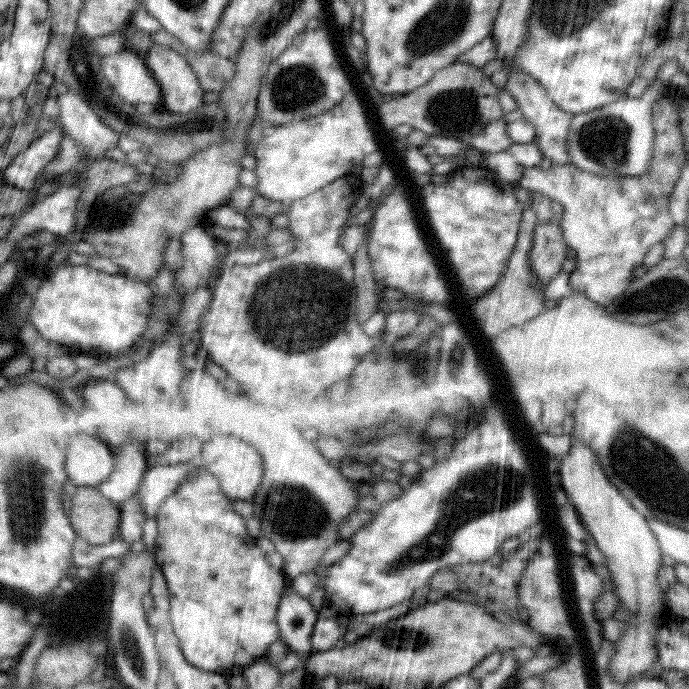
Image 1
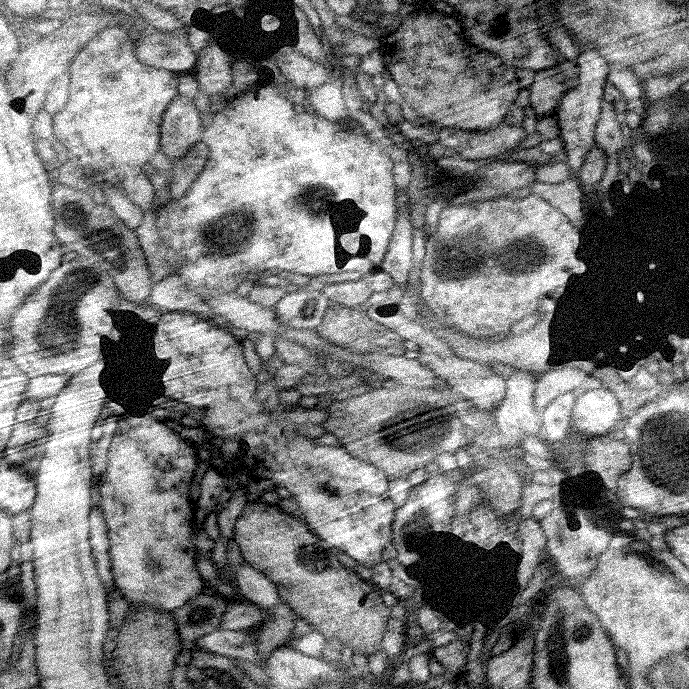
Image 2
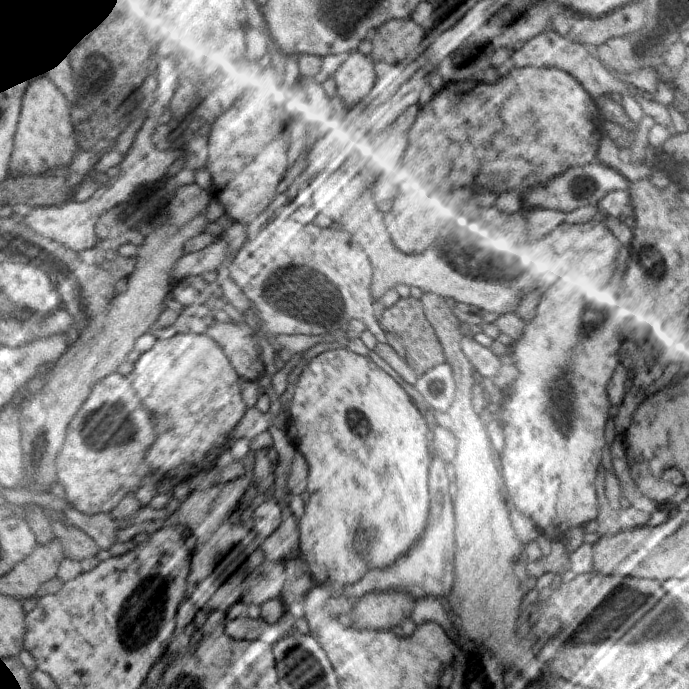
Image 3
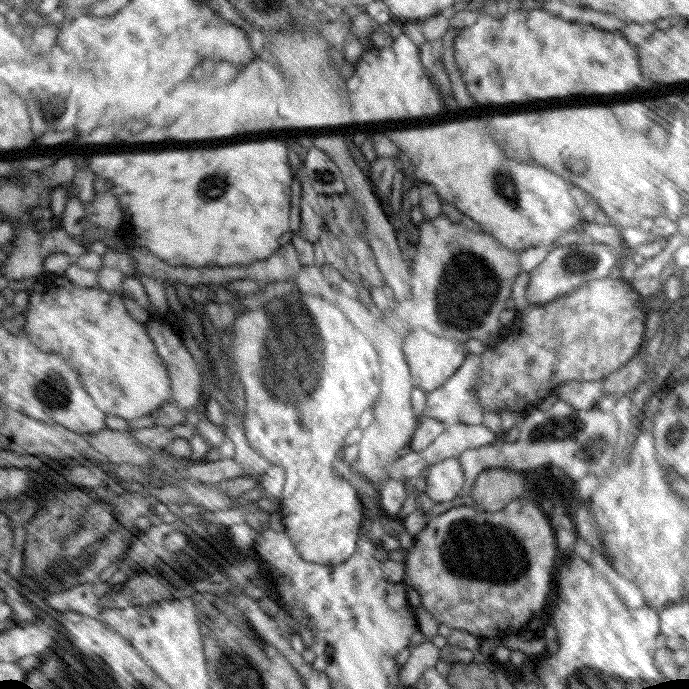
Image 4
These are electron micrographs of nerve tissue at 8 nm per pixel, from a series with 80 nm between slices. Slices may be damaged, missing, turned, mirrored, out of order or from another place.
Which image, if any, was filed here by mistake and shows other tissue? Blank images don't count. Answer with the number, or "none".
none

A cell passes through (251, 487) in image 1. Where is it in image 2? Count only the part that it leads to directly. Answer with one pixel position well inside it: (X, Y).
(478, 383)

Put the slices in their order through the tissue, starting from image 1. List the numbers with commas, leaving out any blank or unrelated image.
1, 3, 4, 2

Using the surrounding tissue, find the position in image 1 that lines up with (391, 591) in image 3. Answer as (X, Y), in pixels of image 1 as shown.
(538, 250)

